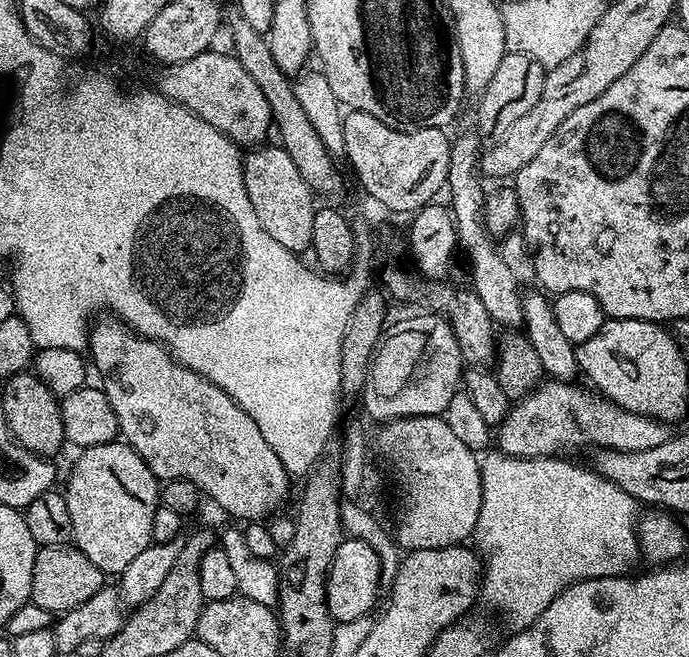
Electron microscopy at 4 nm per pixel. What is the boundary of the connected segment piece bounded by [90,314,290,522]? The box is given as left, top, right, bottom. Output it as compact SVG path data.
M111 314L100 318L90 328L91 363L104 379L102 387L110 406L114 406L119 435L139 453L156 478L164 482L180 479L194 482L201 493L209 495L226 513L243 522L260 522L279 513L288 496L290 474L282 466L278 454L270 450L270 442L262 438L258 422L238 407L226 390L179 364L157 340L133 332L123 320Z

